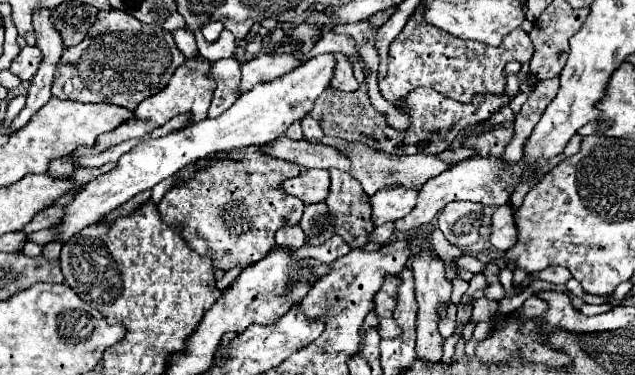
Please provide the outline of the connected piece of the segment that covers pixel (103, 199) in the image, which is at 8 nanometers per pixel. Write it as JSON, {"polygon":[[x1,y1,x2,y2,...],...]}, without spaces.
{"polygon":[[332,53,316,55,306,63,302,63,300,67,296,67,294,71,290,71,288,75,276,77,274,81,258,83,254,89,242,93,238,101,216,119,204,119,200,121,200,125,188,125,188,129,174,131,160,139,140,141,136,147,132,147,118,159,112,171,98,175,96,179,86,183,86,187,72,199,60,223,52,227,54,241,66,243,84,227,96,223,104,215,112,213,114,209,130,201,136,193,152,189,156,183,178,173,180,169,184,169,186,165,194,163,200,157,208,157,218,151,230,151,246,145,266,145,274,141,296,119,302,119,312,109,316,97,330,85,332,71,334,71,334,55]]}

